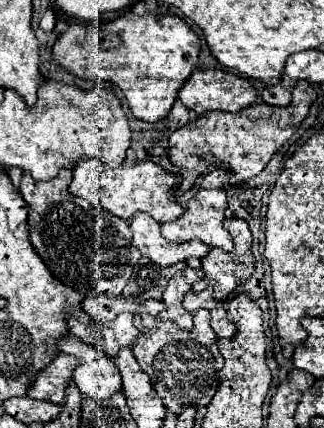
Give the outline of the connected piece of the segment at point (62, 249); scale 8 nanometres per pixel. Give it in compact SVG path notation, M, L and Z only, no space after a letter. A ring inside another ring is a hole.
M66 167L60 171L60 175L46 183L34 181L30 173L22 175L20 195L30 207L30 243L34 245L46 267L52 271L52 275L64 285L78 289L84 295L120 295L128 277L132 275L134 265L140 259L138 249L130 251L132 233L128 229L128 221L90 205L86 199L70 195L70 181L72 171Z

